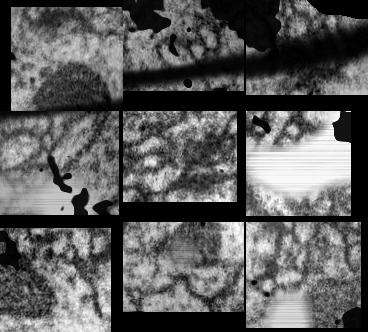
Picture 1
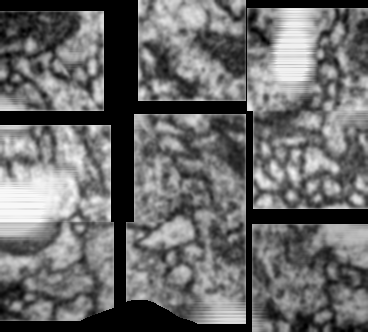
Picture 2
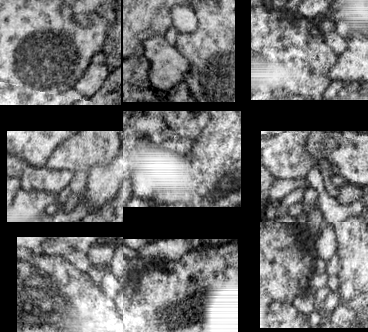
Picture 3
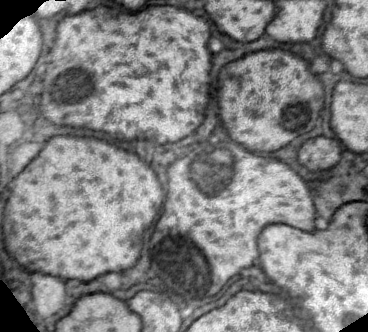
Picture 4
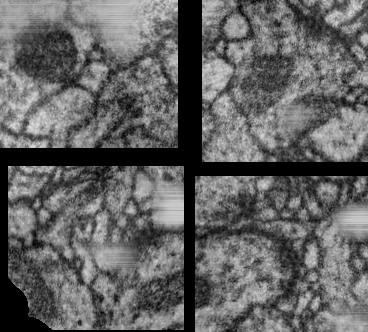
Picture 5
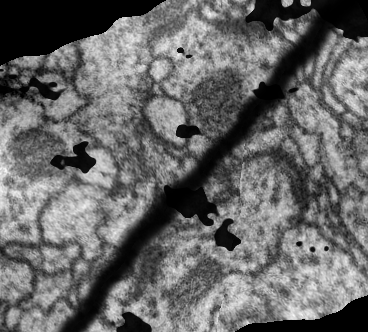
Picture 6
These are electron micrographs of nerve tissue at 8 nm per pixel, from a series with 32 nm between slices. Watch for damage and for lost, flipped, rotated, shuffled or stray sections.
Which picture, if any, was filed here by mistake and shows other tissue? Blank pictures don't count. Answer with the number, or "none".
4

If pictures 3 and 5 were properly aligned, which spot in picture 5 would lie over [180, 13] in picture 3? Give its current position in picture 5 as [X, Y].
[234, 23]

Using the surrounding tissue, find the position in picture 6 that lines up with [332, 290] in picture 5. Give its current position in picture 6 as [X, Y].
[342, 174]

